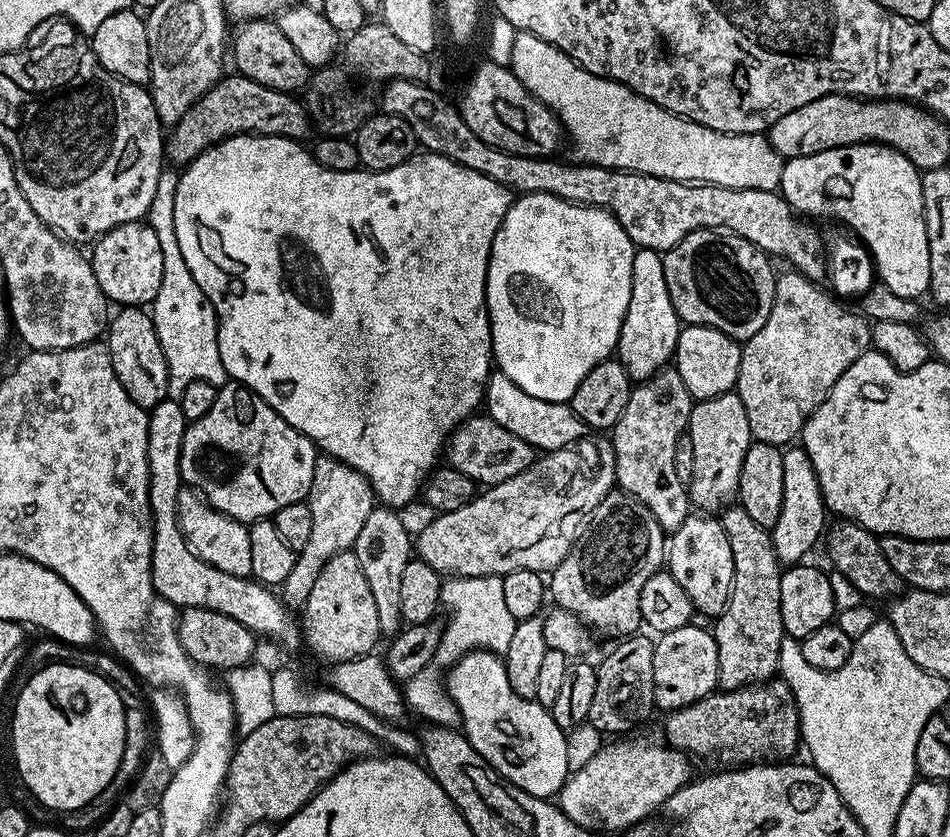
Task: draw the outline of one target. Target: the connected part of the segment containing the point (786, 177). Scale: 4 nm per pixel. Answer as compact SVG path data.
M865 142L785 159L778 191L797 213L833 216L849 224L861 236L856 235L863 246L871 252L879 283L890 286L890 290L894 290L894 294L901 298L916 300L920 295L925 295L930 286L930 246L926 242L921 175L921 169L915 168L910 158L903 156L897 148Z

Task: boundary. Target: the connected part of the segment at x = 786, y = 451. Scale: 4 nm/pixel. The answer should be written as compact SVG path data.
M788 446L783 449L782 458L782 514L778 522L770 529L774 550L778 554L781 565L791 566L801 563L804 556L816 544L816 539L826 532L826 509L824 495L818 482L818 474L814 470L814 462L810 460L803 446Z

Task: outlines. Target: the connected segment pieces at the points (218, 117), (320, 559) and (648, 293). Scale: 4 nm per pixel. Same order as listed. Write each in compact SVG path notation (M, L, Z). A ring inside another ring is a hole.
M239 74L225 75L201 100L196 100L177 124L171 125L166 136L166 156L176 166L190 163L211 144L217 144L231 136L251 134L254 136L285 136L291 140L303 141L314 125L308 109L295 95L275 92L250 78Z
M320 454L314 462L314 482L306 503L310 506L310 514L314 514L314 523L310 542L297 552L294 570L286 574L282 585L282 599L288 606L303 606L310 590L314 590L314 582L318 582L318 574L322 574L322 566L326 566L334 554L349 551L355 545L366 518L370 518L372 513L374 493L368 479L358 470L338 458Z
M637 248L630 282L630 306L626 306L626 318L615 350L620 365L633 381L650 379L675 357L681 327L682 321L674 310L674 302L670 302L670 290L666 290L663 255L649 248Z

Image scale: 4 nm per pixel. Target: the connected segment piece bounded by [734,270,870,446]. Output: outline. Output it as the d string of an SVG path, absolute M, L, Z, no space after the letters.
M781 271L776 277L776 293L770 306L770 318L766 326L749 340L743 341L735 392L746 406L746 418L750 418L753 441L762 444L788 446L804 431L804 423L812 417L812 411L830 394L834 382L842 378L844 371L863 352L870 348L870 324L859 311L843 308L831 291L823 292L821 285L812 283L801 272Z

